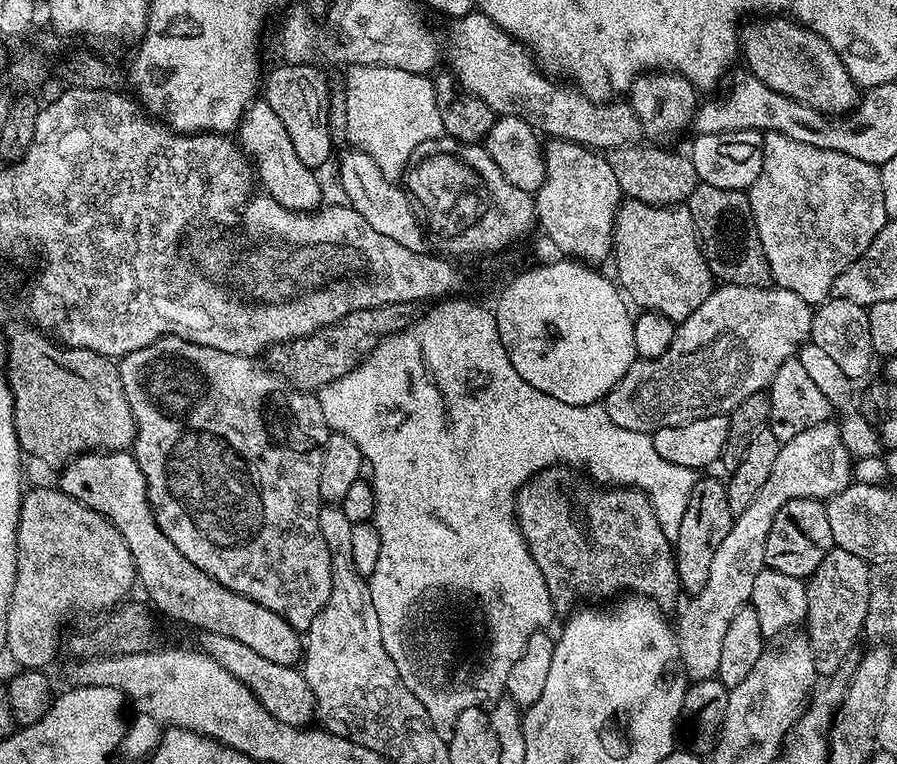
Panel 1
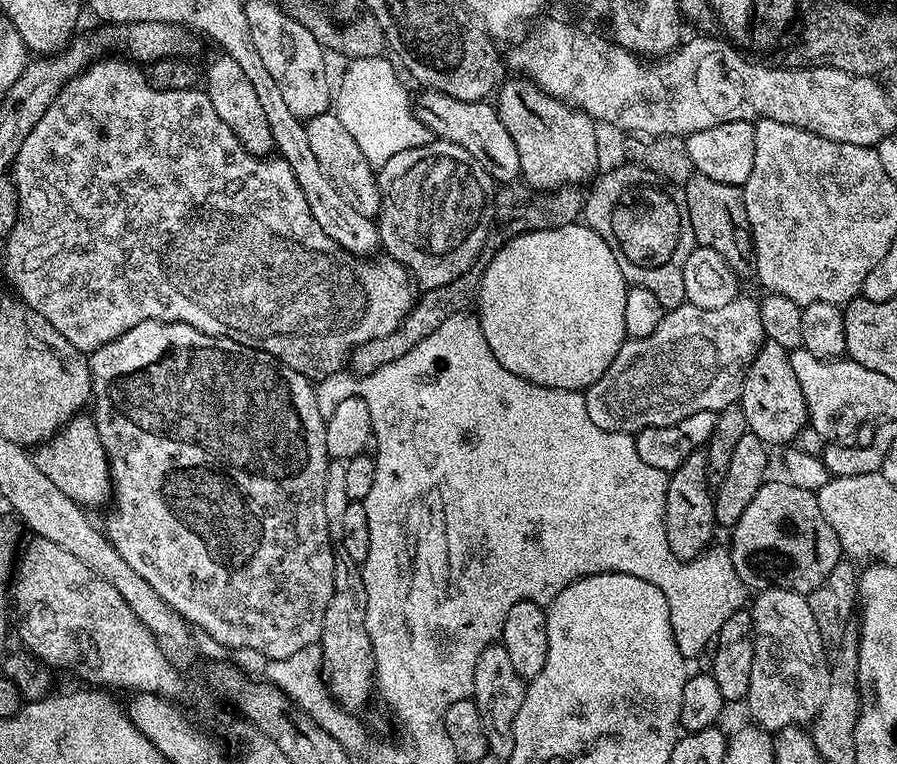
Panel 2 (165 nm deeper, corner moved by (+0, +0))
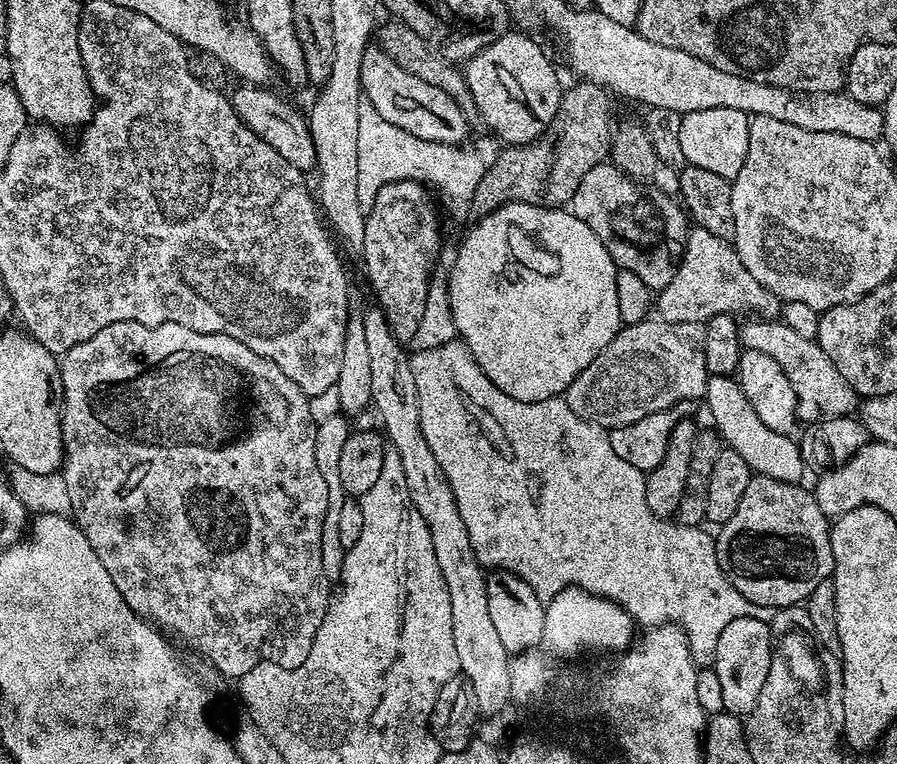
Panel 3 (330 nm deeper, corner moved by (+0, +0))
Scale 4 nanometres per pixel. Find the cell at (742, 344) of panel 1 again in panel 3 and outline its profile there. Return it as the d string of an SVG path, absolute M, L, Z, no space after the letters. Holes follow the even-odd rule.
M649 318L621 327L620 333L613 338L610 346L570 382L566 399L570 410L578 414L578 418L586 418L586 422L594 422L606 429L618 426L630 426L630 422L638 422L638 418L646 418L646 414L658 414L658 410L666 410L683 400L699 401L708 391L708 364L704 360L704 350L688 337L689 329L682 324L668 324L659 318Z

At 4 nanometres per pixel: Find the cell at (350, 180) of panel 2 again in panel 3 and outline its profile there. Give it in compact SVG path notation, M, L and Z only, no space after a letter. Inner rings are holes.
M254 84L236 87L240 88L230 92L230 99L232 109L236 111L240 121L251 132L258 134L258 138L262 138L262 142L274 146L274 150L278 150L278 154L282 154L282 158L286 158L286 162L290 162L290 166L294 166L299 172L311 173L316 166L316 150L312 134L308 129L307 119L301 113L299 116L286 101L272 92L268 92L272 90L267 87Z

